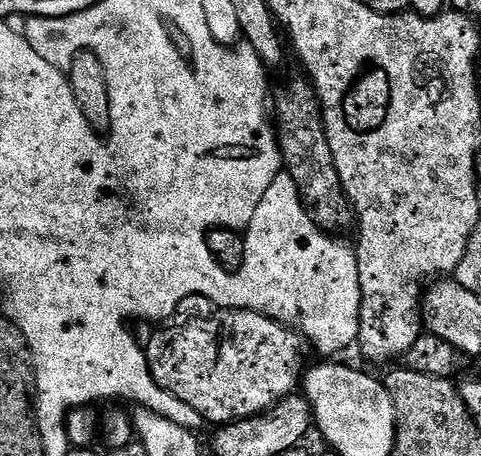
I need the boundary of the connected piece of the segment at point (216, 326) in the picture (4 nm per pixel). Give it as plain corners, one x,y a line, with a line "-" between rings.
224,309
174,334
153,334
149,346
147,342
147,357
155,384
171,392
171,396
179,396
183,404
191,404
198,419
205,421
206,418
216,424
228,424
238,418
254,418
256,414
266,413
298,389
299,379
307,366
305,350
301,347
303,338
298,331
254,310

